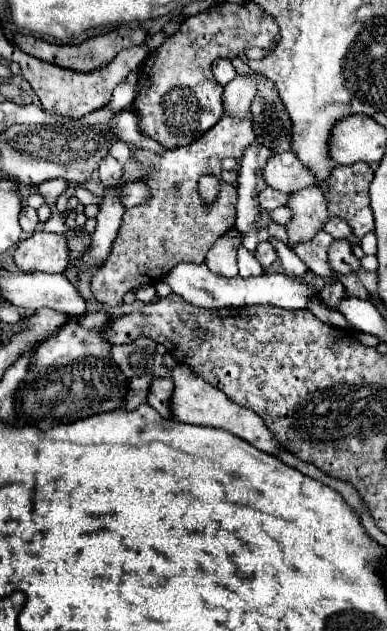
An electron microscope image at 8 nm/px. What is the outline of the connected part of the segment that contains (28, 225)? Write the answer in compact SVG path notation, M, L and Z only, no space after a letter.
M24 207L22 215L20 215L20 225L22 225L22 231L24 231L24 233L34 233L34 231L36 231L36 225L38 225L36 209Z

